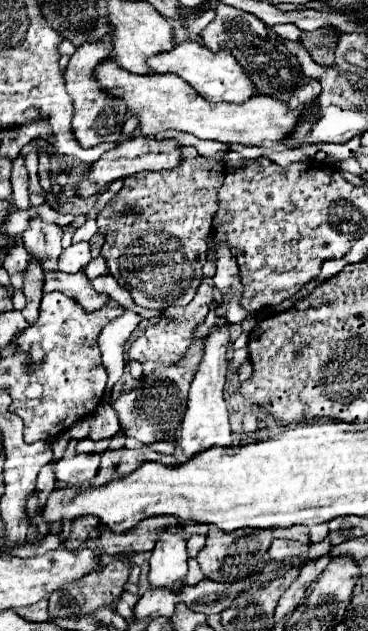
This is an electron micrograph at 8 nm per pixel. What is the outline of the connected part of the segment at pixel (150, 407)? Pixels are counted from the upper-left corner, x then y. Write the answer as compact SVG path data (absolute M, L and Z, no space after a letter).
M200 341L190 345L188 353L178 363L172 365L156 363L154 371L140 379L140 387L124 391L116 401L112 401L120 427L128 437L136 437L142 443L152 445L154 441L158 441L160 433L170 433L178 429L184 417L184 405L188 401L188 385L192 381L192 373L196 371L198 361L200 361Z

